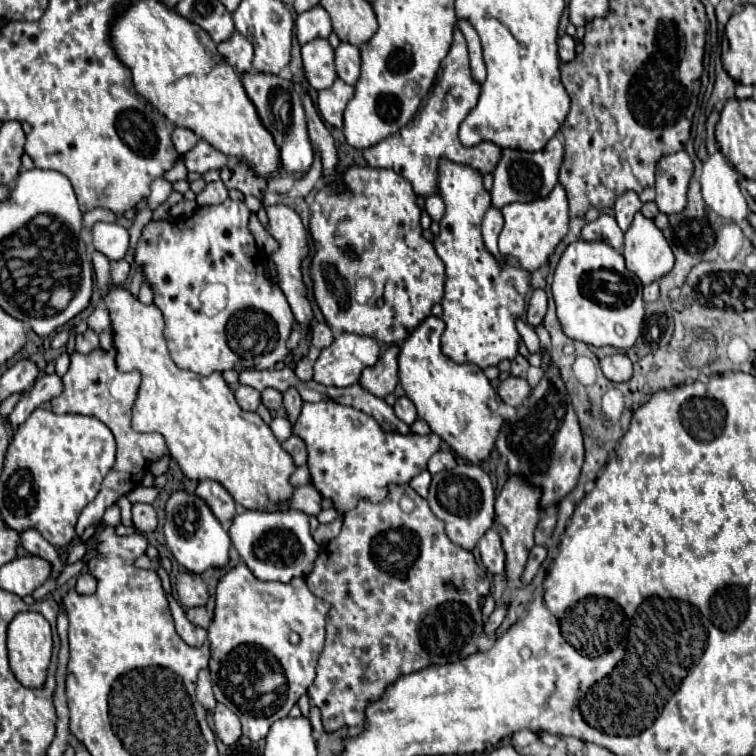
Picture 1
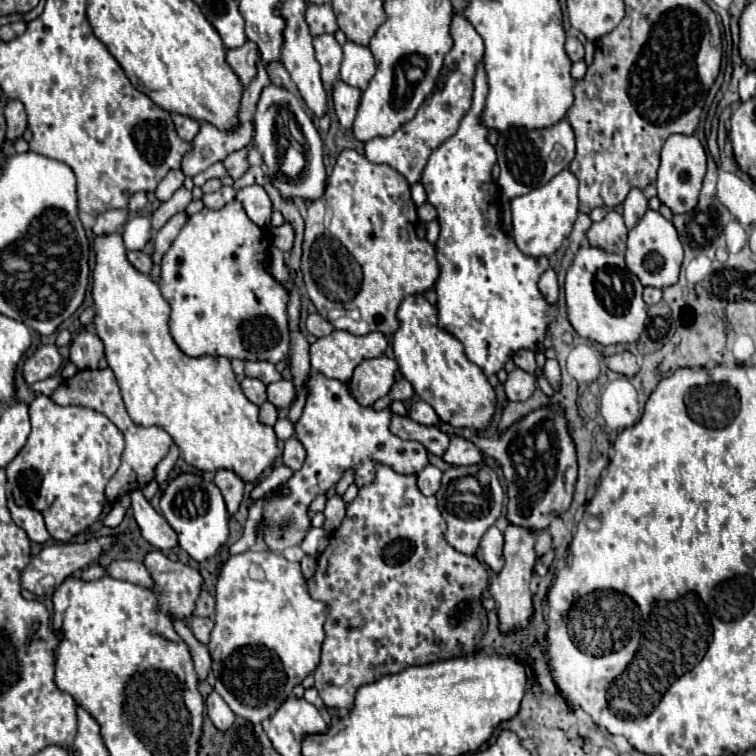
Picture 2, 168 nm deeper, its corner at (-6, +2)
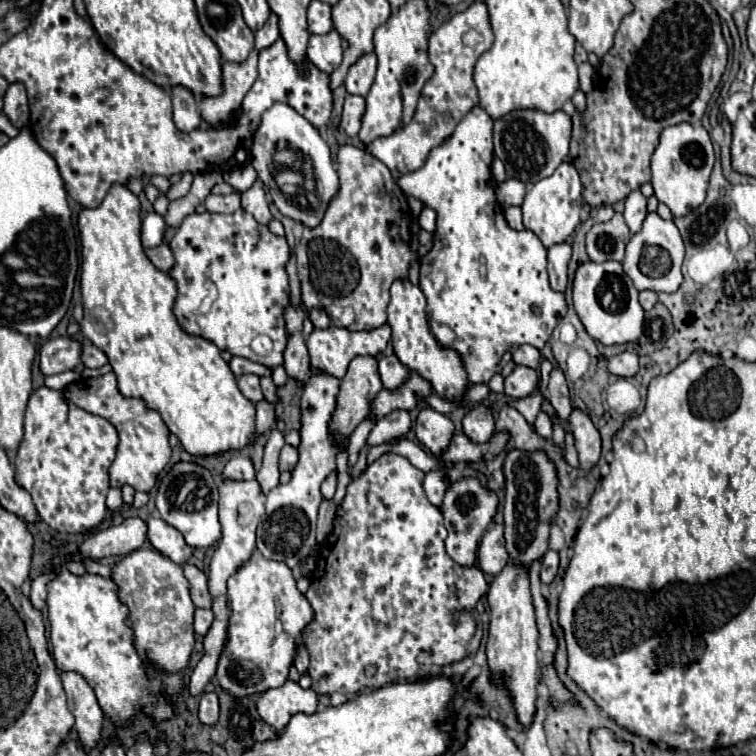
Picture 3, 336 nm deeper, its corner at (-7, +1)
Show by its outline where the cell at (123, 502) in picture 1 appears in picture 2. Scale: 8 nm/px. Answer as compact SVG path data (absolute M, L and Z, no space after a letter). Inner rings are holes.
M194 616L192 622L190 622L190 630L194 632L196 640L202 642L202 644L208 644L212 628L214 628L214 620L212 618L198 618L198 616Z

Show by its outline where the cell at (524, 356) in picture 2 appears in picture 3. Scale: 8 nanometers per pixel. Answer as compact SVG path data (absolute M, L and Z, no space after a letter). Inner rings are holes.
M521 345L513 351L513 361L517 365L525 365L525 367L531 367L531 369L539 369L539 361L541 361L541 355L535 347L531 345Z

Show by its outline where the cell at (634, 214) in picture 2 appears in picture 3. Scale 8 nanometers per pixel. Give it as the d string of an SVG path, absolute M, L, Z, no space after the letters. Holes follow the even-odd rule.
M639 189L631 191L629 197L625 199L625 211L623 211L623 215L625 215L627 227L633 233L637 233L641 229L641 223L643 223L645 215L647 215L647 199L643 197L643 193Z

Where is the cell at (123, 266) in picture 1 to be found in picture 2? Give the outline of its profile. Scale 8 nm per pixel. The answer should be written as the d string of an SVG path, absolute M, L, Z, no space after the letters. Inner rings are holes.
M128 252L128 260L132 262L132 266L144 274L150 274L152 270L152 256L144 254L144 252Z

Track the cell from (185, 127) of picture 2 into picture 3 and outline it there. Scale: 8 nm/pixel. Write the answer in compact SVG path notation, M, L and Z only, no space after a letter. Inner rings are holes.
M173 87L171 97L173 97L173 121L177 129L183 133L199 129L203 125L203 119L197 111L195 97L183 87Z

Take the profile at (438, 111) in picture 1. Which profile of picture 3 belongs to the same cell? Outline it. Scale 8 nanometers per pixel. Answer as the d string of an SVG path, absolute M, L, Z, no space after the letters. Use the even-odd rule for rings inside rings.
M473 3L469 9L453 15L447 23L435 29L429 39L429 59L435 65L435 73L421 91L421 99L417 103L413 121L389 137L375 139L367 145L367 151L379 161L383 161L391 171L411 173L423 167L429 151L441 145L455 131L455 127L467 115L467 111L471 111L471 107L479 103L477 87L473 83L473 69L477 59L483 55L483 51L491 47L491 43L493 35L485 3ZM469 31L479 33L481 41L475 45L467 45L465 35Z

